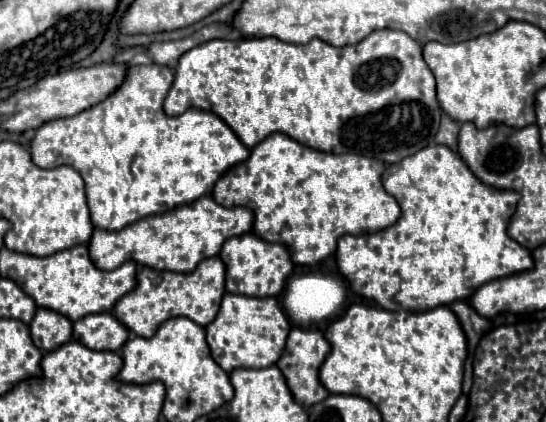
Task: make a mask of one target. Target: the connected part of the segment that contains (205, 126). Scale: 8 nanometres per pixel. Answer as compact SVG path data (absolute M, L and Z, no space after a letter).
M150 64L126 70L122 86L108 96L106 102L84 110L72 118L58 118L42 124L30 144L32 162L40 168L56 168L70 164L86 182L86 198L90 218L96 228L122 230L124 226L150 216L168 212L180 204L188 204L208 194L214 182L234 164L248 158L250 150L240 142L232 128L216 114L191 108L182 116L170 118L162 110L162 102L172 86L174 74L168 66Z

